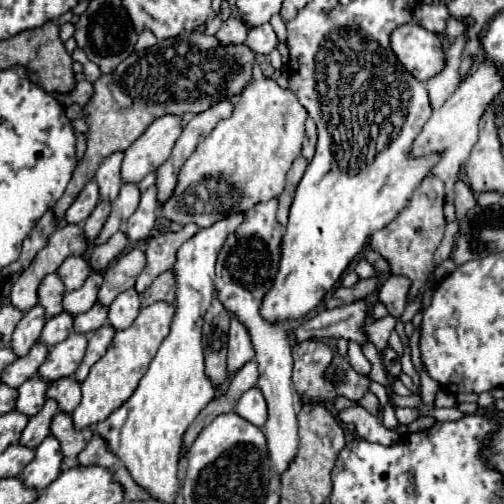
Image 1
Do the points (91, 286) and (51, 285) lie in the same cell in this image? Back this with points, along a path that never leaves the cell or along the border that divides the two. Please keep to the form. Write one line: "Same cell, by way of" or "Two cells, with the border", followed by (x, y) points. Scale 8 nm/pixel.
Two cells, with the border (64, 311), (63, 298), (66, 292)

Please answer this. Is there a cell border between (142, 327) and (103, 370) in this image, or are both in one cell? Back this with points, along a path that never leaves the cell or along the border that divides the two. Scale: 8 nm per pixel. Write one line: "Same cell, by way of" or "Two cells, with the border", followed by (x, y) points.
Same cell, by way of (137, 361)

